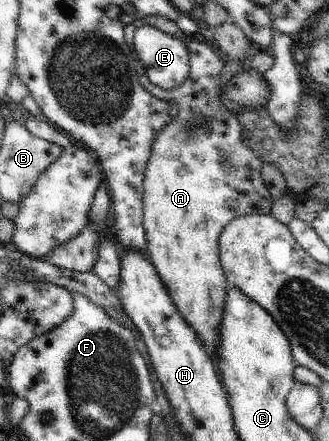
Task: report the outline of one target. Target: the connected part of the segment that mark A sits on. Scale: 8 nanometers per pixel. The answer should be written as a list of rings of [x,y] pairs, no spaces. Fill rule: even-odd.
[[[188,37],[189,74],[186,81],[175,90],[163,90],[148,81],[146,70],[136,53],[136,74],[140,85],[151,96],[167,102],[174,102],[179,114],[172,123],[158,132],[153,143],[145,178],[144,187],[144,229],[147,241],[147,252],[150,251],[152,265],[156,267],[162,283],[170,293],[170,299],[182,319],[198,336],[212,361],[218,359],[219,339],[225,297],[229,288],[219,254],[219,237],[227,223],[234,218],[248,215],[270,214],[274,199],[268,192],[260,176],[263,159],[243,144],[243,127],[232,112],[223,109],[219,100],[221,91],[221,71],[224,63],[208,44]],[[222,156],[228,157],[231,168],[222,164]]]

